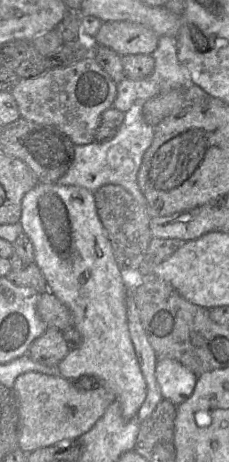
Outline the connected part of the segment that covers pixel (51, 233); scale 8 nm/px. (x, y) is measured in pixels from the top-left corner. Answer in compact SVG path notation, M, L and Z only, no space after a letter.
M39 182L22 199L19 223L33 244L34 264L42 272L48 290L68 307L73 317L73 327L81 335L81 345L68 351L56 366L58 375L67 380L82 375L96 377L100 384L114 395L125 420L137 417L146 397L146 384L128 329L128 286L122 278L122 271L117 265L111 243L98 216L93 193L84 187Z

